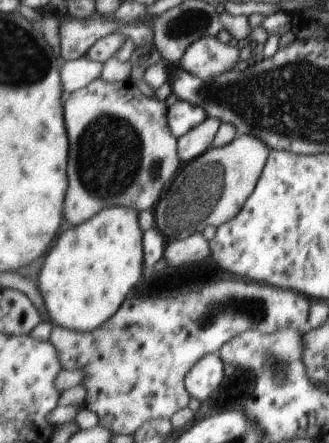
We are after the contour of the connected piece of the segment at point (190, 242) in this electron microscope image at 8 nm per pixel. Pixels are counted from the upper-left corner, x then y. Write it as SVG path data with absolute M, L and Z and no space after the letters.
M201 232L188 235L187 239L170 241L163 249L163 257L167 266L177 266L191 261L205 260L209 255L210 242L203 238Z

